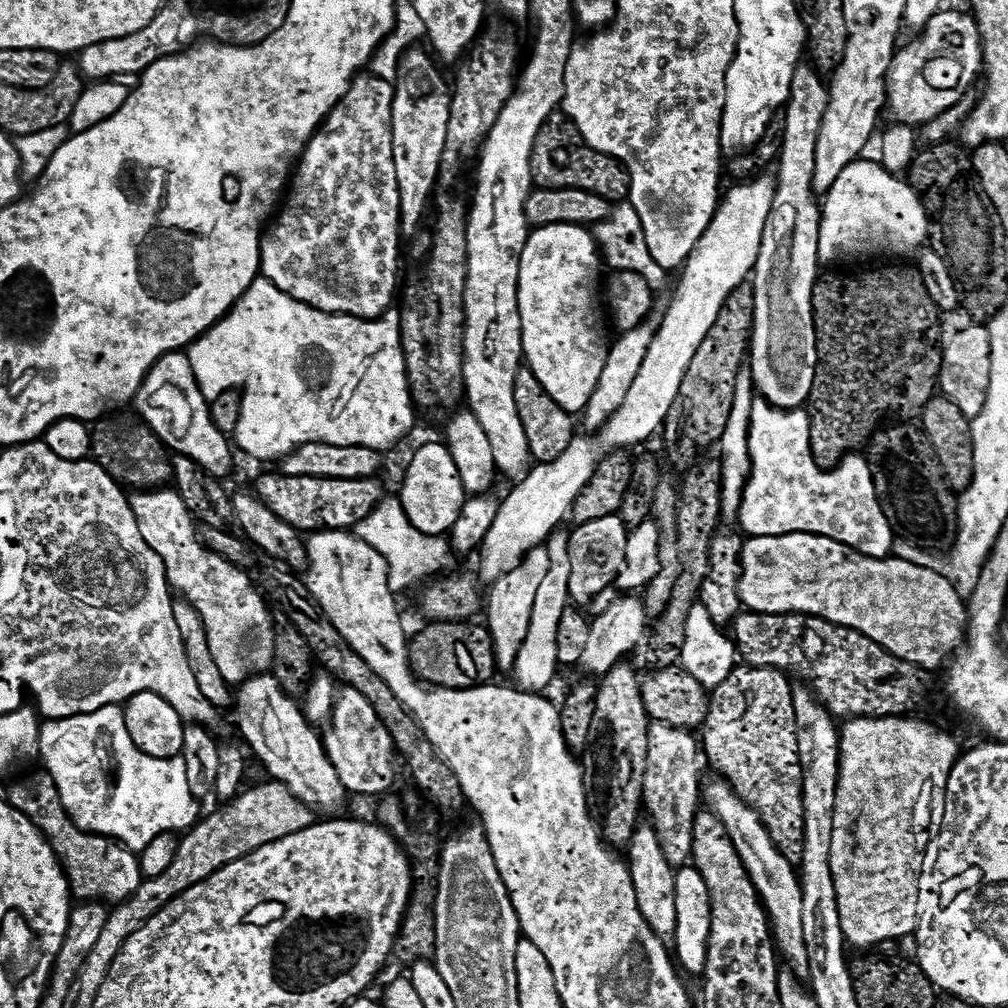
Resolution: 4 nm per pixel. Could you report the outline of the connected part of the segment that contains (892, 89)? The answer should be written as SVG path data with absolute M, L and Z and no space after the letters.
M941 10L930 18L922 34L915 38L917 40L913 44L908 44L905 48L903 45L892 58L886 81L886 108L889 113L892 111L891 119L895 123L921 126L944 111L953 111L963 101L964 93L973 87L976 75L981 75L984 47L980 45L980 31L972 16L947 10Z

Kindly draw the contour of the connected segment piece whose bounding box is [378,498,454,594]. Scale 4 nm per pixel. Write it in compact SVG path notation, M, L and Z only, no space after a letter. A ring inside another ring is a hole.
M399 498L381 500L378 520L379 516L380 540L378 539L378 547L382 558L386 558L392 592L403 594L407 588L414 584L421 583L420 585L423 585L429 578L435 577L447 569L444 567L452 560L453 545L444 536L422 534L422 530L418 530L412 525L410 518L406 518L406 510Z

